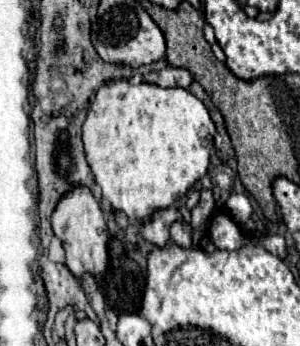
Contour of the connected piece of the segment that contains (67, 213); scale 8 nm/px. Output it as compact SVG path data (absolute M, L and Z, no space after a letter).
M79 184L79 186L73 186L69 192L65 192L53 210L51 226L55 236L63 242L63 248L67 254L65 258L67 268L77 278L81 278L81 274L85 272L91 272L99 280L109 262L109 230L107 230L105 216L99 208L99 202L91 194L91 190Z

